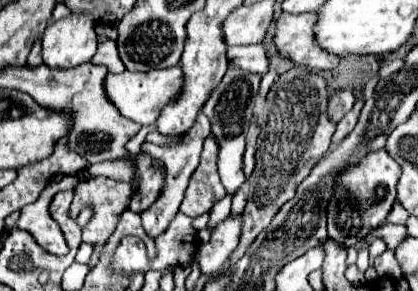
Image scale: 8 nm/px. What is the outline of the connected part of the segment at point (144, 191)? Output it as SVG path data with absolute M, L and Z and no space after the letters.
M139 155L135 157L135 165L137 165L137 173L135 173L135 191L132 196L129 209L135 213L145 211L147 207L151 207L151 203L159 197L159 191L163 187L163 175L165 171L157 171L151 167L151 157L147 155Z

